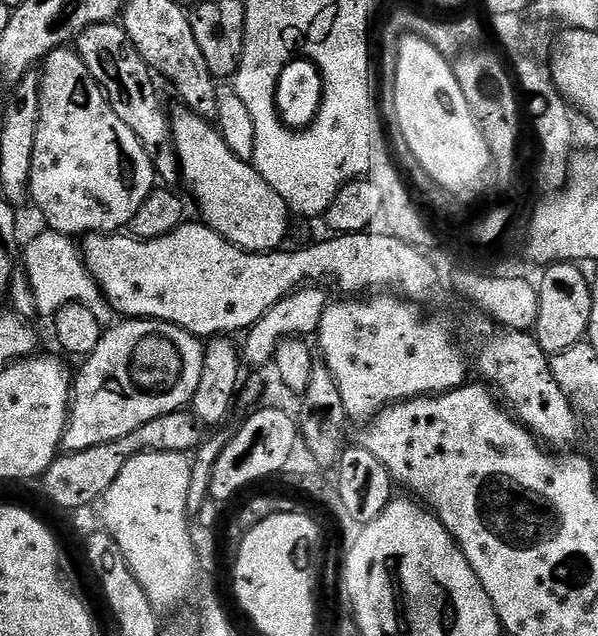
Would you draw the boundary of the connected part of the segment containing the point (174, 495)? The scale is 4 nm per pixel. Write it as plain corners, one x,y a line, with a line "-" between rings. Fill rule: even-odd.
150,450
133,456
121,468
121,476
113,480
113,488
103,494
98,507
99,514
103,517
102,529
111,534
113,540
117,540
133,576
137,576
137,584
145,588
145,596
149,596
149,600
159,612
175,610
178,606
185,605
199,586
201,567
191,539
193,526
187,517
191,464
192,459
187,454
177,452

